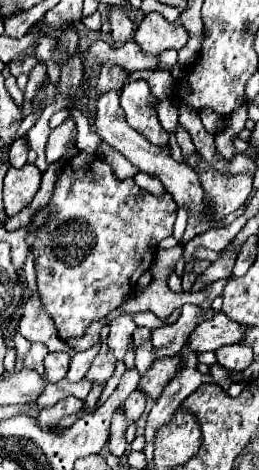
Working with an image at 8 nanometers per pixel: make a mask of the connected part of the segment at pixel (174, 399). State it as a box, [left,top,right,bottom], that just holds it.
[145,343,216,443]

